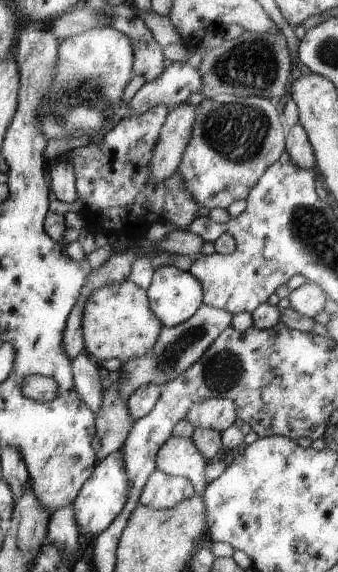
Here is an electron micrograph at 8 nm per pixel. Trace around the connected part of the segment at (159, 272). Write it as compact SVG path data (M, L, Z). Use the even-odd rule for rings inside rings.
M164 265L154 270L153 281L147 290L150 310L165 327L181 325L189 320L204 304L204 286L190 271Z

